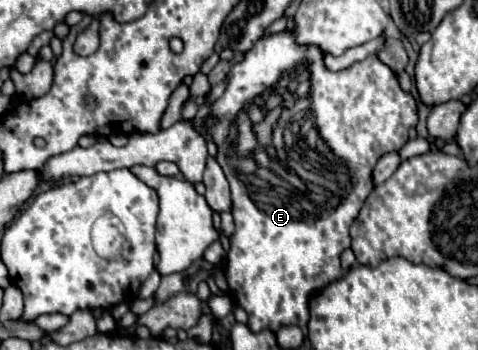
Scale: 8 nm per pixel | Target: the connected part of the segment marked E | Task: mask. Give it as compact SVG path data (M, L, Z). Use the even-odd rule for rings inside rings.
M278 32L274 36L260 38L252 50L246 52L246 58L232 66L228 72L228 88L214 102L212 115L208 116L205 127L218 144L218 164L222 166L232 188L232 214L236 230L230 236L230 250L226 256L226 280L234 302L248 314L250 330L278 332L282 326L302 324L308 314L310 296L342 276L340 252L350 246L350 226L354 224L354 218L364 206L368 194L374 190L372 170L380 156L386 152L396 152L404 146L404 142L408 142L408 128L416 122L416 100L400 88L394 72L376 56L368 56L342 72L328 72L322 64L322 52L312 46L296 44L292 32ZM296 66L306 66L306 82L310 86L308 94L318 130L312 122L312 114L304 110L302 120L296 118L290 122L288 132L274 124L270 124L268 130L262 126L262 132L272 134L254 134L258 142L254 142L252 148L246 144L240 146L242 132L236 130L236 118L242 112L248 114L248 102L254 102L270 90L270 86L278 84L284 72L290 72Z

